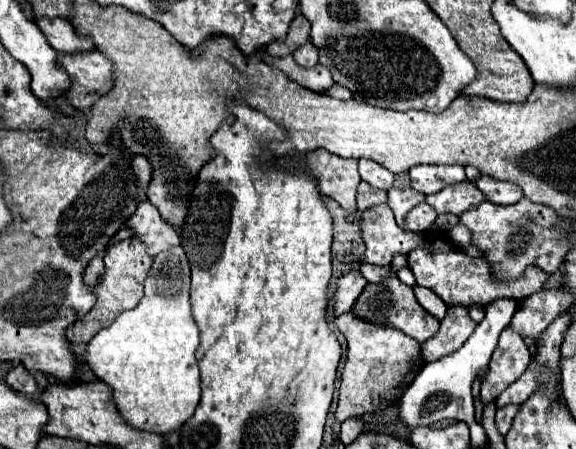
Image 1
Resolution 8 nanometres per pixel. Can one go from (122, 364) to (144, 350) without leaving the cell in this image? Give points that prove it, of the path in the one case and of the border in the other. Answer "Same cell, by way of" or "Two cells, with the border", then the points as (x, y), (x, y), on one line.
Same cell, by way of (124, 351)

